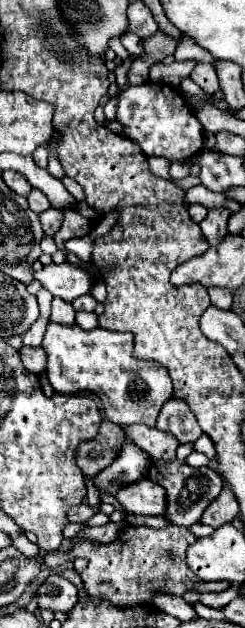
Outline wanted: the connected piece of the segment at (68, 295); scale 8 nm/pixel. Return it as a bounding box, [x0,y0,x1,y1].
[35,262,103,302]

